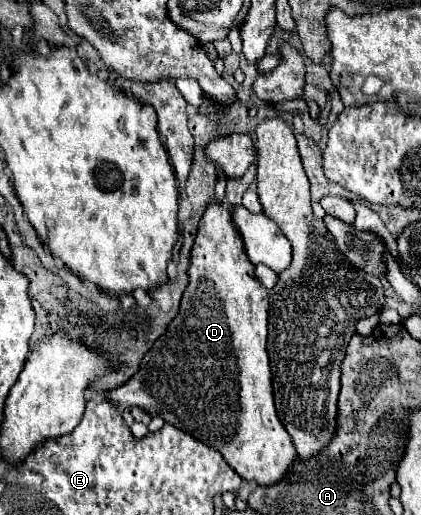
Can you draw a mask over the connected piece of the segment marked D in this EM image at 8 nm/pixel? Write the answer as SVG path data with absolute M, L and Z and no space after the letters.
M209 201L197 227L197 239L191 251L189 287L181 299L177 317L167 331L143 355L137 373L123 385L109 391L109 401L125 407L141 407L151 417L163 417L165 423L187 431L205 445L217 449L223 459L249 483L269 485L285 475L289 463L297 457L289 433L281 427L273 403L271 369L267 359L267 309L269 293L255 277L255 265L247 259L243 239L231 219L231 207Z

